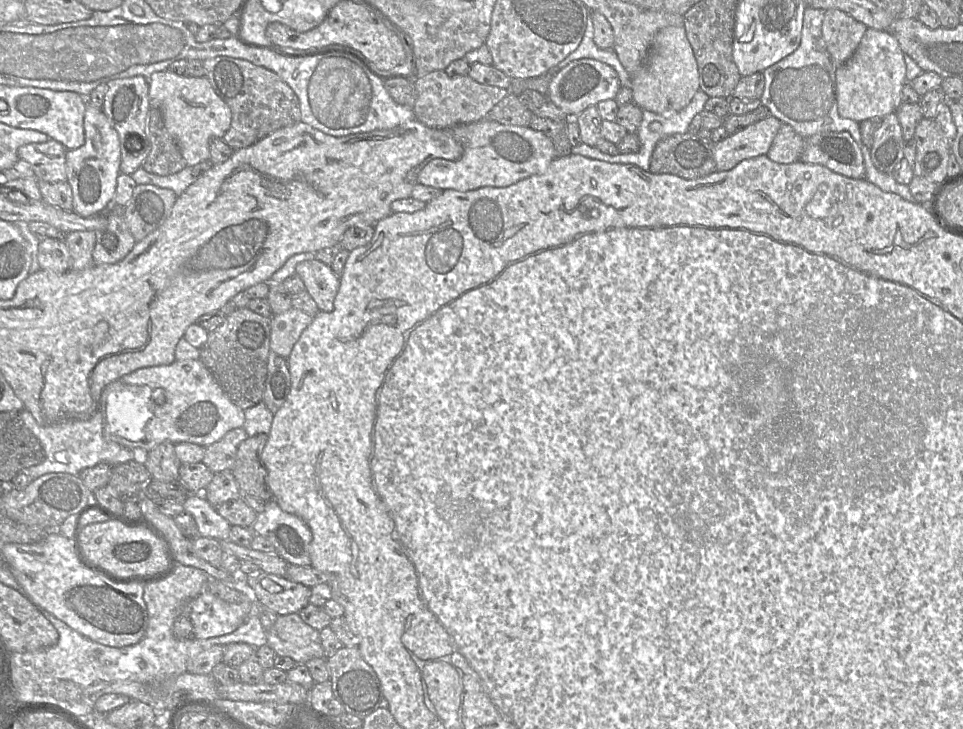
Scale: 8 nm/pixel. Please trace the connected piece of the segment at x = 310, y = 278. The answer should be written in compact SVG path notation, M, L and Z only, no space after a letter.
M317 259L305 260L296 265L296 274L303 280L319 311L331 312L340 286L340 277L331 266Z

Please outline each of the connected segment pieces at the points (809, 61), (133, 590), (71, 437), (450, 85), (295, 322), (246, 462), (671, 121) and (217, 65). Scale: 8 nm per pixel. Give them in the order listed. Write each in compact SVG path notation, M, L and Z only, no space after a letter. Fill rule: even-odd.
M807 6L804 11L802 35L799 47L762 73L765 88L760 98L770 116L782 124L790 125L804 139L821 132L849 132L859 146L865 165L865 179L885 192L895 193L903 199L917 203L908 185L898 183L892 174L879 171L872 162L870 148L861 137L858 122L844 118L838 113L836 99L836 69L822 34L822 23L826 10Z
M50 531L37 543L8 543L1 550L22 592L40 610L46 610L73 630L97 643L110 647L125 647L138 643L145 635L148 614L143 598L146 581L135 578L126 583L115 583L82 566L76 558L71 539L59 532Z
M26 409L21 410L19 414L25 426L36 436L45 451L45 460L42 463L21 471L29 475L33 480L47 473L78 475L83 469L93 467L99 463L116 466L134 459L132 449L123 447L105 437L105 416L102 410L98 411L88 420L61 421L51 426L39 425L32 414ZM58 451L66 451L68 458L67 463L60 463L55 460L55 453Z
M435 70L414 77L417 100L413 107L415 118L431 128L450 128L485 119L490 110L509 94L507 89L484 85L469 75L450 77L444 70Z
M292 307L271 317L270 349L288 359L295 343L313 321L313 316Z
M267 434L248 437L238 447L236 462L232 473L242 494L273 499L273 494L266 484L267 469L261 461L261 453L268 440Z
M699 89L682 110L662 113L642 110L642 121L636 132L641 148L634 153L621 153L624 156L620 157L620 164L636 165L648 171L656 143L664 137L688 132L693 117L704 109L708 98L709 96Z
M230 57L206 59L202 65L212 88L231 110L231 125L222 140L234 151L251 146L274 131L301 121L296 94L274 72L249 61Z

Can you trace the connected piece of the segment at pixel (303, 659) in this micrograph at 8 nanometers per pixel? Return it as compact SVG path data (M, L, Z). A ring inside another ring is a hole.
M298 613L278 615L273 626L266 631L267 644L278 656L292 658L297 664L305 664L313 658L325 658L320 632L306 624Z

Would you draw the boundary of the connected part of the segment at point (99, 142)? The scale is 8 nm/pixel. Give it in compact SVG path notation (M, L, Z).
M89 102L84 114L85 142L76 149L66 151L67 182L73 194L73 211L82 217L106 215L106 210L114 205L117 177L120 174L120 144L117 131L102 109Z

